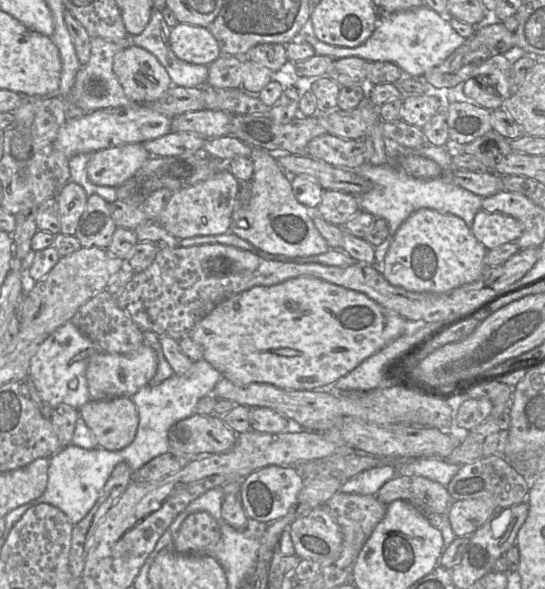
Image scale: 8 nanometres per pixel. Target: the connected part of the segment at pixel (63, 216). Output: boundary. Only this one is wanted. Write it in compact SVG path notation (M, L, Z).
M69 181L55 198L59 205L60 233L74 235L86 209L88 195L82 186Z

